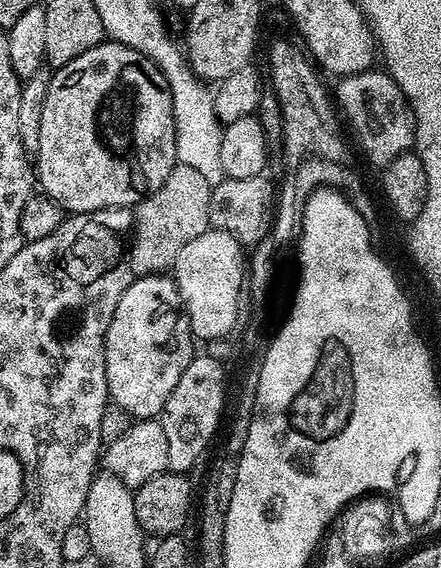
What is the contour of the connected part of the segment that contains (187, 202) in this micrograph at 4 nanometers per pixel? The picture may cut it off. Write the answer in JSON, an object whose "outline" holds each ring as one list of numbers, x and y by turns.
{"outline":[[178,163,170,171,170,175,166,175,166,183,162,183,162,187,158,187,158,191,149,193,143,201,135,206,128,264,132,266,132,272,136,277,150,277,171,270,180,248,186,243,190,243,190,239,198,239,198,235,207,231,210,227,208,215,210,213,211,194,212,185,206,183,206,178,199,171,194,171,194,167,186,167]]}

